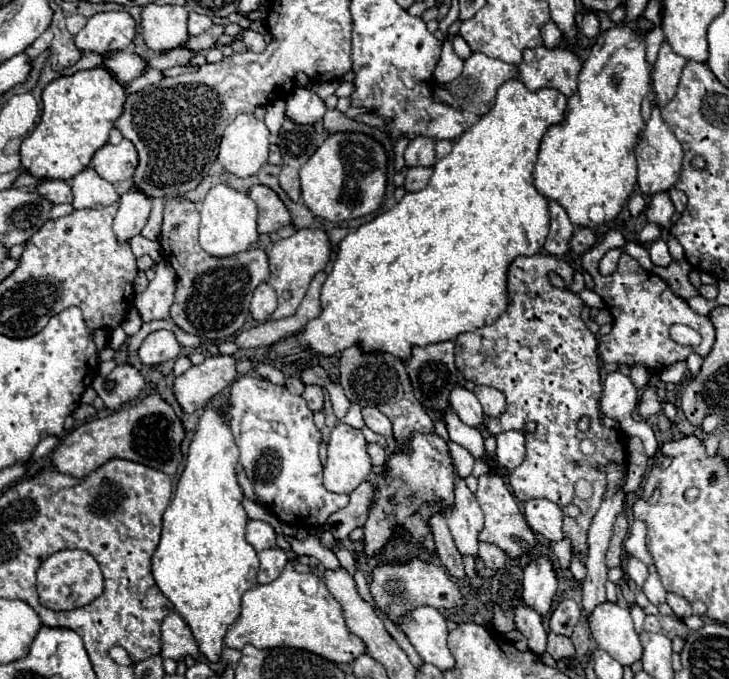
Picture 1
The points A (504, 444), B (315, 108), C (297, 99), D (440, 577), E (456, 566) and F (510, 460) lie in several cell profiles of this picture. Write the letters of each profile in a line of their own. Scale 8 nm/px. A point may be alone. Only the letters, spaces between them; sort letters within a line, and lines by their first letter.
A F
B C
D
E

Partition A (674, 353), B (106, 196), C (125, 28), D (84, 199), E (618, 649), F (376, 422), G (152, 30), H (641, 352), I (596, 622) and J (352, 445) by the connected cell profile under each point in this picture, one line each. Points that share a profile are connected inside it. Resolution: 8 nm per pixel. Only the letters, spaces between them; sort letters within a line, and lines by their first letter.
A H
B D
C
E I
F
G
J

